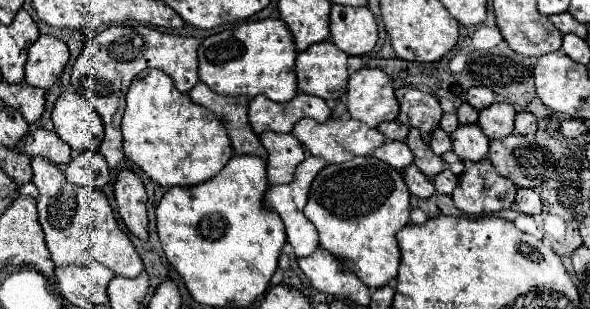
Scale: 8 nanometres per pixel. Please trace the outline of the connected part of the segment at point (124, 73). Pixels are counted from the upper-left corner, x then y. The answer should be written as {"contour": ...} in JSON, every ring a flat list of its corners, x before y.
{"contour":[[144,24,110,26,84,46,82,54,76,58,74,68,72,68,72,86,102,116,106,136,102,140,100,152,104,154,110,168,116,168,124,160,120,118,124,112,124,98,126,98,128,86,134,80,134,76,138,76,146,68,158,68,172,78,174,86,180,92,188,94,198,84,196,50,198,50,196,38,164,34]]}

